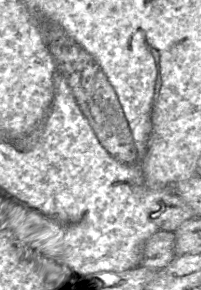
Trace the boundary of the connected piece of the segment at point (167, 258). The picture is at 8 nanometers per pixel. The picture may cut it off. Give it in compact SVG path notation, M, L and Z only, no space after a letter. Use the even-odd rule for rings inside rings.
M157 231L146 240L139 266L160 270L176 256L174 232Z

